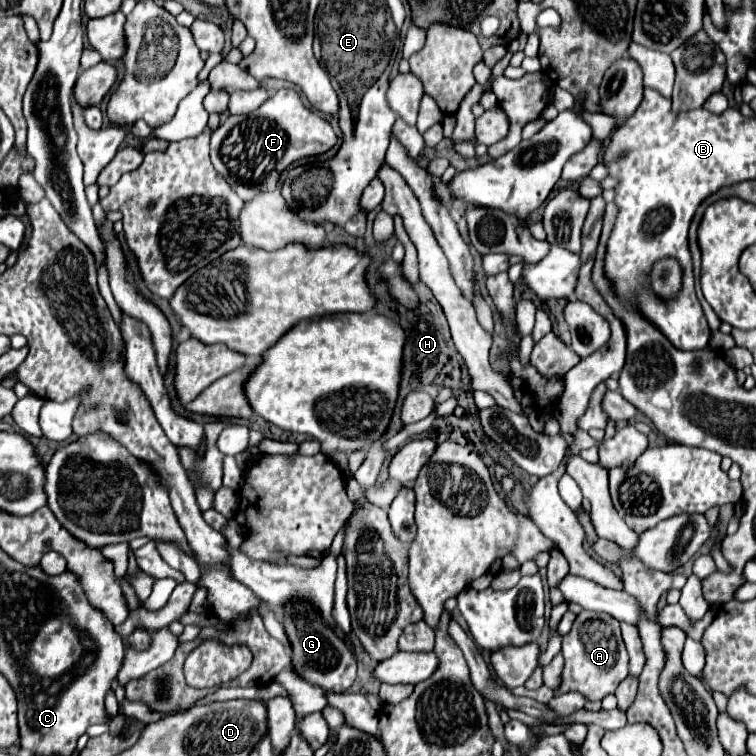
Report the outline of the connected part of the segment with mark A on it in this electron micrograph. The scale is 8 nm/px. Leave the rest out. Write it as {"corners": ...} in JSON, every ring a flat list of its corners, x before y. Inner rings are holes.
{"corners":[[591,610,579,612,571,632,563,638,561,652,565,658,565,666,563,666,561,684,555,690,555,696,577,692,589,702,601,702,607,694,613,694,619,682,623,682,629,674,627,670,629,658,621,638,621,628,619,628,619,622,609,614,591,612]]}

